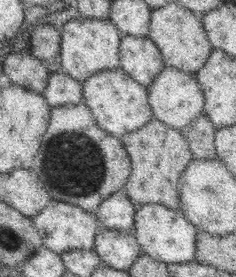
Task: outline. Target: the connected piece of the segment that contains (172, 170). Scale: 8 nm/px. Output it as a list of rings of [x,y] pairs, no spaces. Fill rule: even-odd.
[[[151,119],[143,127],[125,133],[120,139],[131,158],[131,175],[123,190],[129,199],[135,205],[160,203],[170,208],[179,208],[179,177],[185,171],[185,167],[195,159],[195,152],[187,145],[188,141],[180,129]]]

